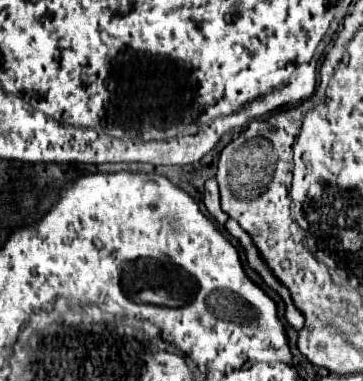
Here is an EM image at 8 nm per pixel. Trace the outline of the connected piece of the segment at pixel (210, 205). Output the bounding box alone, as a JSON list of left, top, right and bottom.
[204,178,228,224]

